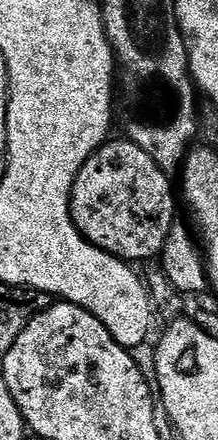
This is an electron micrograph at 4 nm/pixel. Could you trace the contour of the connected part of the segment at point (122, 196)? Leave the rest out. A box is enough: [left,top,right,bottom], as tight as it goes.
[70,141,176,261]

